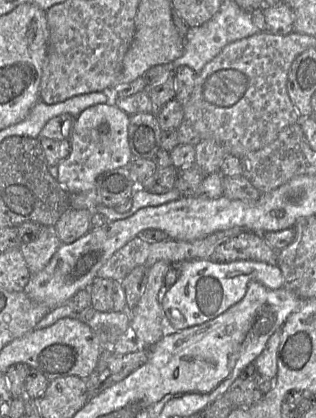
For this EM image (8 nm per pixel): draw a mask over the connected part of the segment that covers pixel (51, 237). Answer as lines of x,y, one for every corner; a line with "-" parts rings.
42,226
35,240
22,243
20,251
31,275
42,271
61,245
54,226

